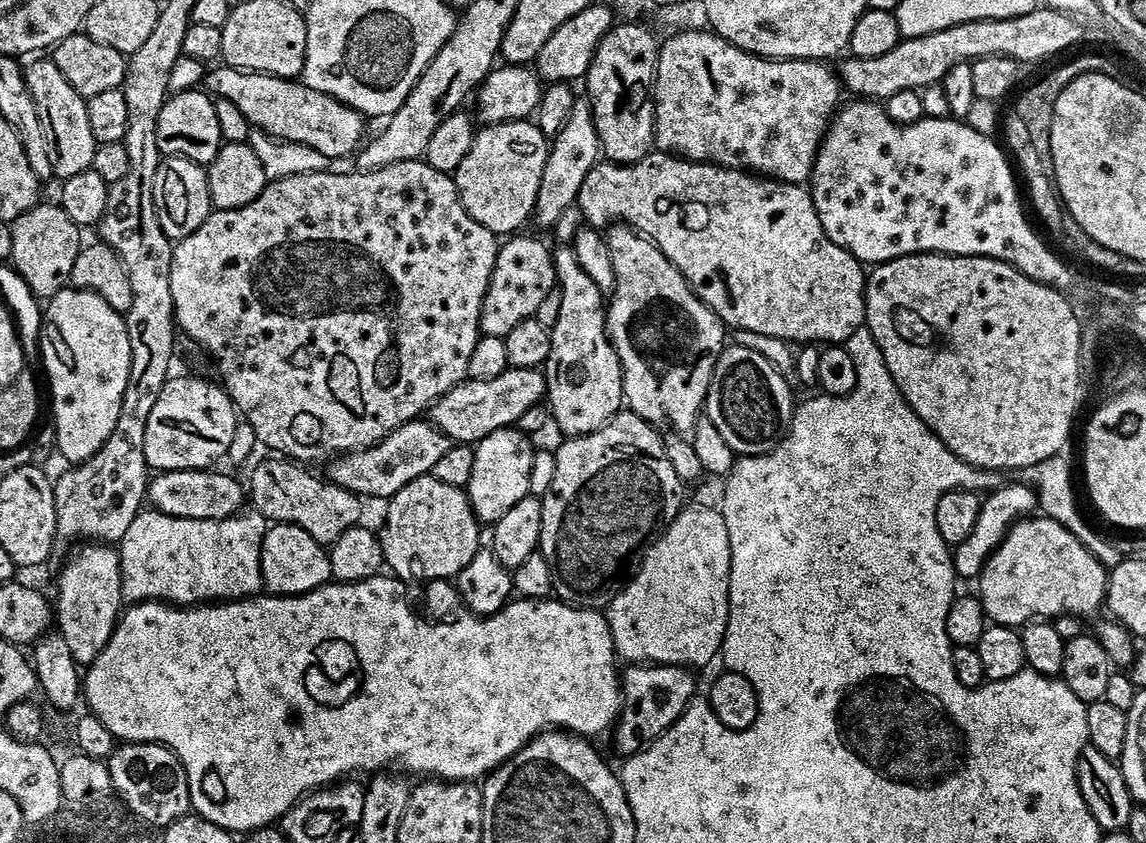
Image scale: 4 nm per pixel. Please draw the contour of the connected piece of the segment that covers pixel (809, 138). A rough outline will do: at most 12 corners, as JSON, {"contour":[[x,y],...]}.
{"contour":[[711,30],[660,45],[659,151],[807,185],[842,85]]}

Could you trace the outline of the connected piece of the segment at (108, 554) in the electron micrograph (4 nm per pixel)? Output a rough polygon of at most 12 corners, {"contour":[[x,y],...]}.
{"contour":[[88,542],[60,572],[59,635],[91,666],[126,601],[119,551]]}

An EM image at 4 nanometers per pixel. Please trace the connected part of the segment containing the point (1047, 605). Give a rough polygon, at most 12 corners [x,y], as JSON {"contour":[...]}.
{"contour":[[1017,520],[985,562],[993,625],[1096,616],[1109,569],[1070,530]]}

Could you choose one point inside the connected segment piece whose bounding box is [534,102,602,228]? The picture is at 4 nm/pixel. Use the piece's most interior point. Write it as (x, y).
(577, 149)

